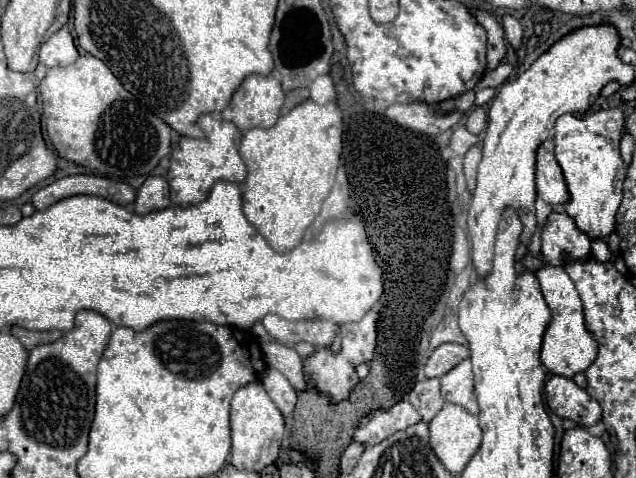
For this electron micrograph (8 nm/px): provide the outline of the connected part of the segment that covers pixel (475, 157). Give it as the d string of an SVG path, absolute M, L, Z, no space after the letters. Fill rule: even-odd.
M476 145L470 147L464 155L464 173L466 173L466 183L470 191L476 187L476 169L480 165L480 159L482 159L482 151Z

